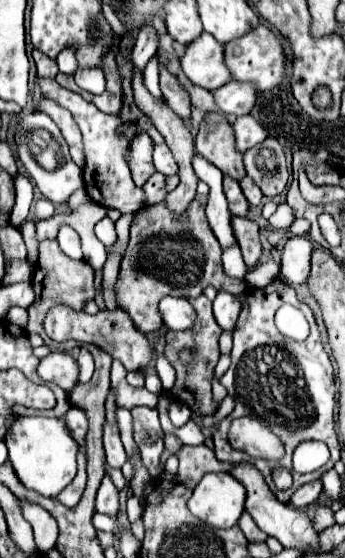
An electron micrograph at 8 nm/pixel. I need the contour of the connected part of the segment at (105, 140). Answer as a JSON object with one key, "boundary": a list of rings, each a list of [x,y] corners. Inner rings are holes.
{"boundary":[[[37,79],[37,83],[43,95],[51,97],[53,101],[57,101],[59,105],[71,111],[73,119],[77,121],[83,133],[83,151],[85,151],[83,179],[85,179],[87,195],[105,209],[117,209],[121,213],[137,213],[145,203],[145,193],[131,179],[127,155],[129,155],[131,139],[141,131],[139,125],[135,121],[123,121],[119,115],[109,115],[99,111],[93,103],[85,101],[79,93],[61,87],[55,79]],[[119,129],[123,129],[123,135],[117,135]]]}

